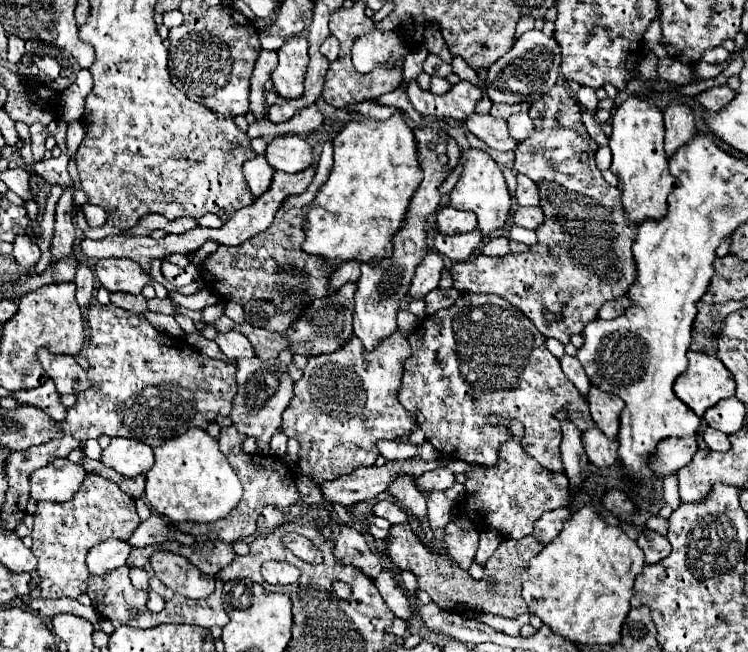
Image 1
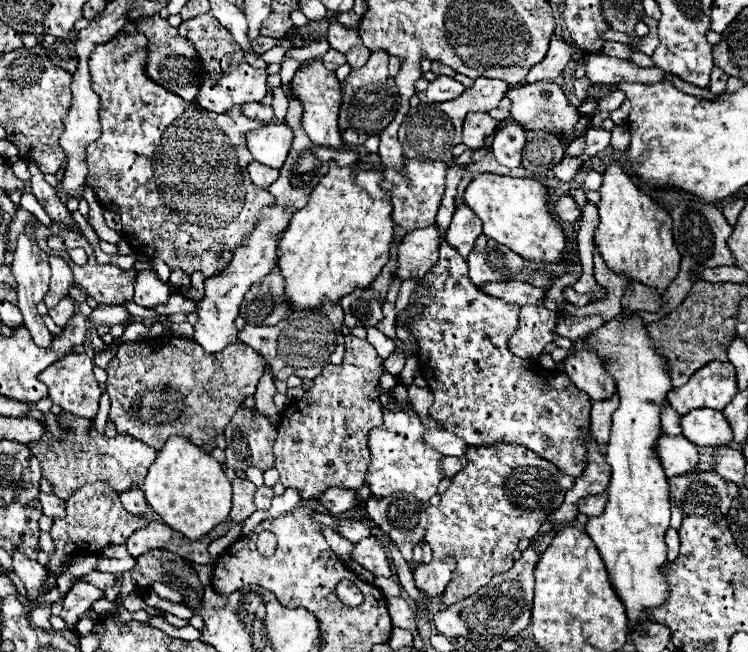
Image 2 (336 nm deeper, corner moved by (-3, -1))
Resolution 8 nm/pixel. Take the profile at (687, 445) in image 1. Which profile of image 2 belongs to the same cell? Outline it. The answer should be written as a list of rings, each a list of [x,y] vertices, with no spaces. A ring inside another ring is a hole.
[[[694,409],[680,419],[682,435],[698,447],[724,447],[732,439],[732,429],[722,411]]]

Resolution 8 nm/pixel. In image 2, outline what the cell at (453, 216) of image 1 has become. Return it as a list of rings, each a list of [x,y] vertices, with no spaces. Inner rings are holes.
[[[430,225],[426,229],[416,229],[406,233],[400,249],[398,249],[398,271],[400,279],[422,279],[428,269],[438,261],[440,249],[440,227]]]

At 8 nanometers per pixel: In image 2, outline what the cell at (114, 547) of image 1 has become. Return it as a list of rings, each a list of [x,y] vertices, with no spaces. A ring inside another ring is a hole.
[[[78,581],[64,597],[64,601],[62,601],[64,609],[62,609],[60,617],[68,623],[68,627],[74,627],[78,623],[78,619],[92,607],[92,603],[102,597],[104,597],[104,591],[100,591],[96,585]]]

